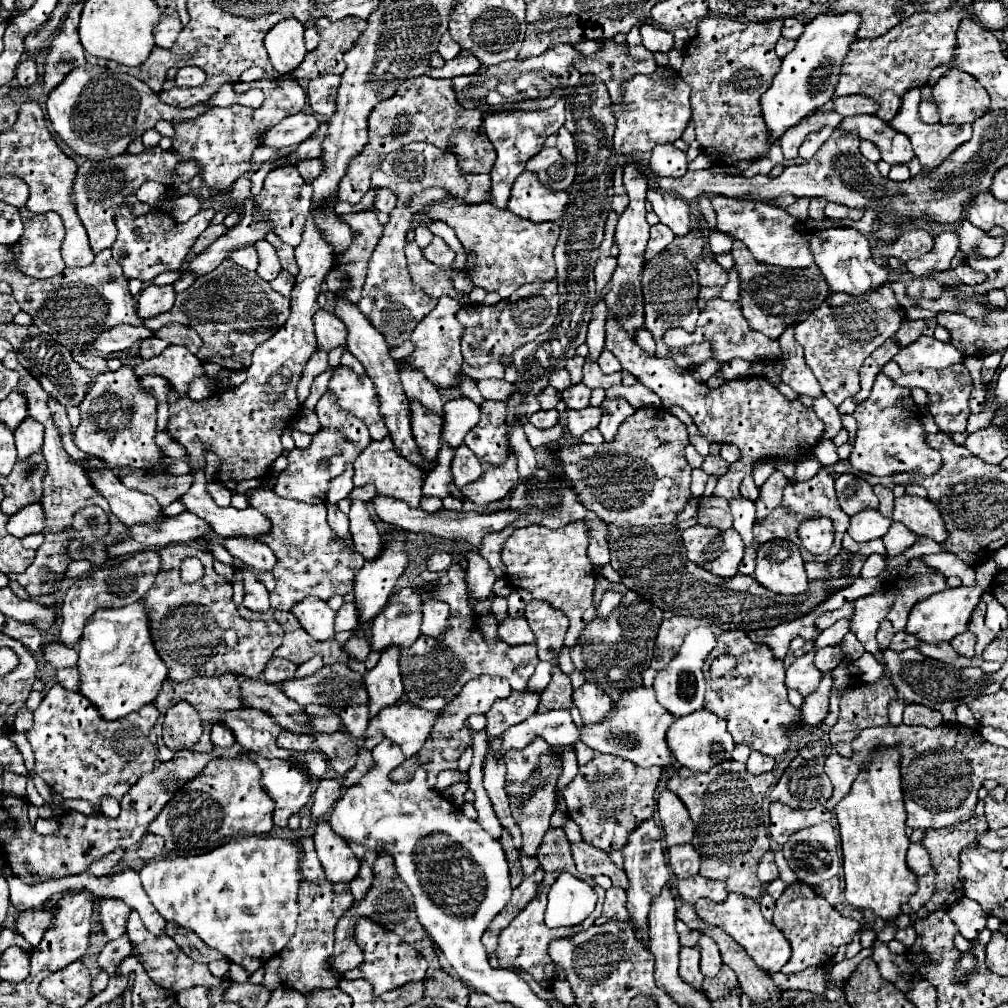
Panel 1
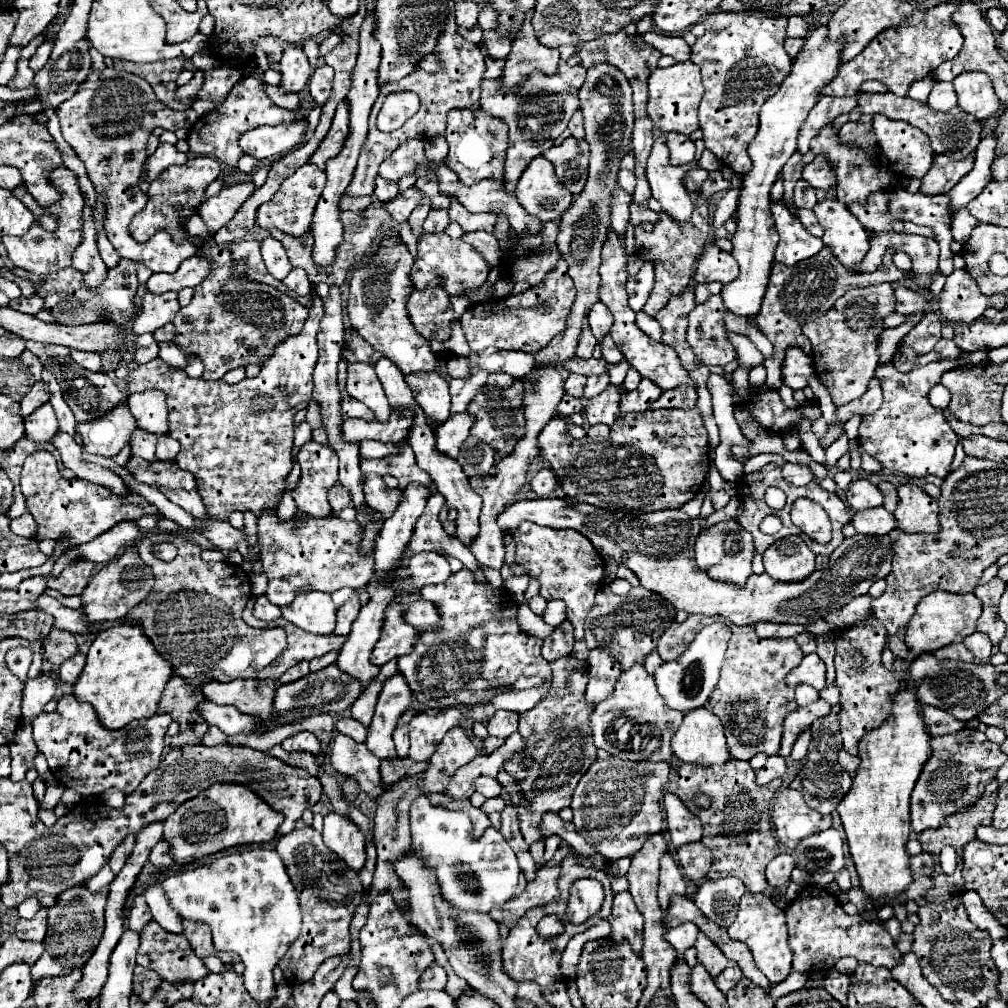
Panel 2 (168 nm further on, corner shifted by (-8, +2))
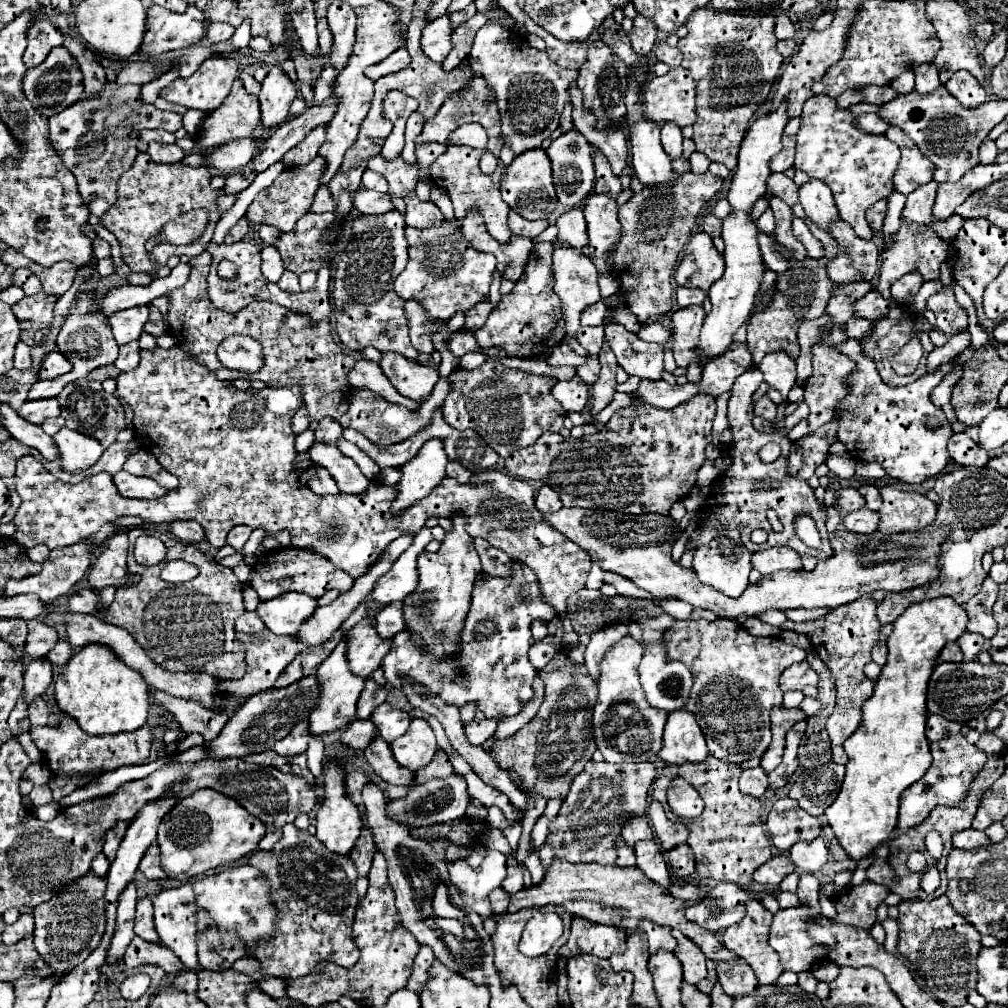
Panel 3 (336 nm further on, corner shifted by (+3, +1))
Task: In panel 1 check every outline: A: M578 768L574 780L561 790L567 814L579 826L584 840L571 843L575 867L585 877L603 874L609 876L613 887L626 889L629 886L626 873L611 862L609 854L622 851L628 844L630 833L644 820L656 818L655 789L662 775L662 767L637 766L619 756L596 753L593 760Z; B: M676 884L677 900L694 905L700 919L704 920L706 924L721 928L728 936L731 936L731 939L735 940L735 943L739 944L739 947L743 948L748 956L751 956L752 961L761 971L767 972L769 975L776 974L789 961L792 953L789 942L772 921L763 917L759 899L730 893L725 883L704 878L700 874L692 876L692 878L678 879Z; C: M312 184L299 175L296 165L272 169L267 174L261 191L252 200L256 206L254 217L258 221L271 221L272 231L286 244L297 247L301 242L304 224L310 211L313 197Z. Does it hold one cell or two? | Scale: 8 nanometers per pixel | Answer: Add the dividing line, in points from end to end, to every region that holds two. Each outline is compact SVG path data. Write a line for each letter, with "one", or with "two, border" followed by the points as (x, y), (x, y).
A: two, border (583, 841), (596, 847), (609, 853)
B: two, border (730, 893), (722, 902), (702, 898), (694, 905)
C: one

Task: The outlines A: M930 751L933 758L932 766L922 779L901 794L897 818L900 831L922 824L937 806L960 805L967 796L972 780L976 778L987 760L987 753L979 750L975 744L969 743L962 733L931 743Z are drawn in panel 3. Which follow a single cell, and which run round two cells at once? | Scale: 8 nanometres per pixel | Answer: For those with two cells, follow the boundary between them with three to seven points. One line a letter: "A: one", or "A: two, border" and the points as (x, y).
A: one

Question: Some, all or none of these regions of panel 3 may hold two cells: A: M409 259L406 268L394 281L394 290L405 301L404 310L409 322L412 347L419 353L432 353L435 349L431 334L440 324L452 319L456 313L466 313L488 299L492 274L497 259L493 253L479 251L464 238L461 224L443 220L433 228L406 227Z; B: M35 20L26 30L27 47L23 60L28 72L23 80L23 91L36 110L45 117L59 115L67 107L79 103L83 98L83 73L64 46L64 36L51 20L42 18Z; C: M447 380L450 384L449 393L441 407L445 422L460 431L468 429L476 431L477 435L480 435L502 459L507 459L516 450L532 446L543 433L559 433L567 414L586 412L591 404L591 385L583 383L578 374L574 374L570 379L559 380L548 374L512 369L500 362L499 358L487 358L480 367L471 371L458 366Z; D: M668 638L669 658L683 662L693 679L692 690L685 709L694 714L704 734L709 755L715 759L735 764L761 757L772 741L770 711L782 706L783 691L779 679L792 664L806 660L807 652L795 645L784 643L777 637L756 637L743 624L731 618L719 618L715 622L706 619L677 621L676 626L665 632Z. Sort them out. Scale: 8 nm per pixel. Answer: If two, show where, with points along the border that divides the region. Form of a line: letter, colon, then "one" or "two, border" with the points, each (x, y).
A: two, border (405, 302), (416, 301), (430, 321), (440, 323)
B: two, border (62, 46), (53, 48), (44, 60), (29, 69)
C: two, border (559, 380), (551, 388), (550, 392), (567, 413)
D: one

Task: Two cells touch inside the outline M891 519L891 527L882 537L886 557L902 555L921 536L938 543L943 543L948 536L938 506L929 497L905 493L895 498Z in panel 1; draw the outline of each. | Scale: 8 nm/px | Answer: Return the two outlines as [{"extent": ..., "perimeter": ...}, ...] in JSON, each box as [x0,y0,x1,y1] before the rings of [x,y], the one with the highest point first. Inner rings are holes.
[{"extent":[891,493,948,543],"perimeter":[[[905,493],[895,498],[891,519],[904,524],[918,537],[926,536],[938,543],[943,543],[948,536],[938,506],[929,497]]]},{"extent":[882,521,918,557],"perimeter":[[[892,521],[888,532],[882,537],[887,552],[886,557],[902,555],[915,544],[918,538],[918,535],[906,528],[904,524]]]}]

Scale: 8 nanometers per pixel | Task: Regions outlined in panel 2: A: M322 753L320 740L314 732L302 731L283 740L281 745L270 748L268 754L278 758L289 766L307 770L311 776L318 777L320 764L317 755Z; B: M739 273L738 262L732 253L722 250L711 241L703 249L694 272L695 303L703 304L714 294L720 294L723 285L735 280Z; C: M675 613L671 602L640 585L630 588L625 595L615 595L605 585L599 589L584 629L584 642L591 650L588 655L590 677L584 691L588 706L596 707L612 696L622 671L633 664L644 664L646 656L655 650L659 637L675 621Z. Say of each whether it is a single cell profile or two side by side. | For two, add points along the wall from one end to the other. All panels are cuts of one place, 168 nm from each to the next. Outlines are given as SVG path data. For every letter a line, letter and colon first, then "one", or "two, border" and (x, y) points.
A: two, border (279, 745), (286, 751), (302, 750), (316, 755)
B: two, border (694, 284), (713, 280), (720, 281), (723, 284)
C: two, border (591, 651), (603, 649), (622, 670)

